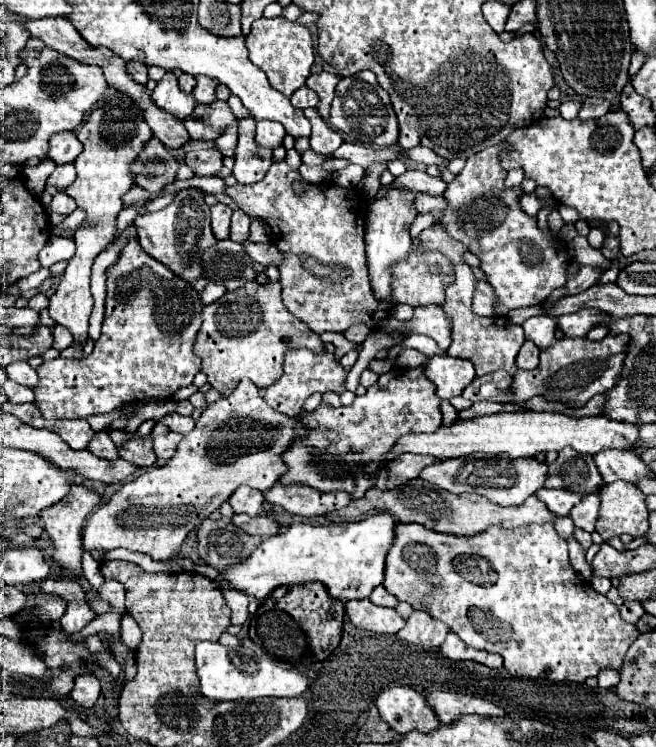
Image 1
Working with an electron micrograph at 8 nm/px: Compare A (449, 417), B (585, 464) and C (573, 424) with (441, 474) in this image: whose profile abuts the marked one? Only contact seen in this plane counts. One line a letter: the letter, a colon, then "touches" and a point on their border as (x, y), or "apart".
A: apart
B: touches (546, 476)
C: touches (490, 453)

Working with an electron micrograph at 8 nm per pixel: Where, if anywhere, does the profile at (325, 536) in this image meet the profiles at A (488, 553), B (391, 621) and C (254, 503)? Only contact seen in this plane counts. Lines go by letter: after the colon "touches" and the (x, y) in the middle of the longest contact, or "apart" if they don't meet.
A: touches (387, 552)
B: touches (355, 599)
C: apart

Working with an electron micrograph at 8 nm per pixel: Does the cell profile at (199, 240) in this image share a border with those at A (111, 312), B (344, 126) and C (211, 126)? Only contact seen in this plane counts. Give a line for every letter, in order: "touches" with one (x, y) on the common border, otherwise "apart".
A: touches (163, 263)
B: apart
C: apart

